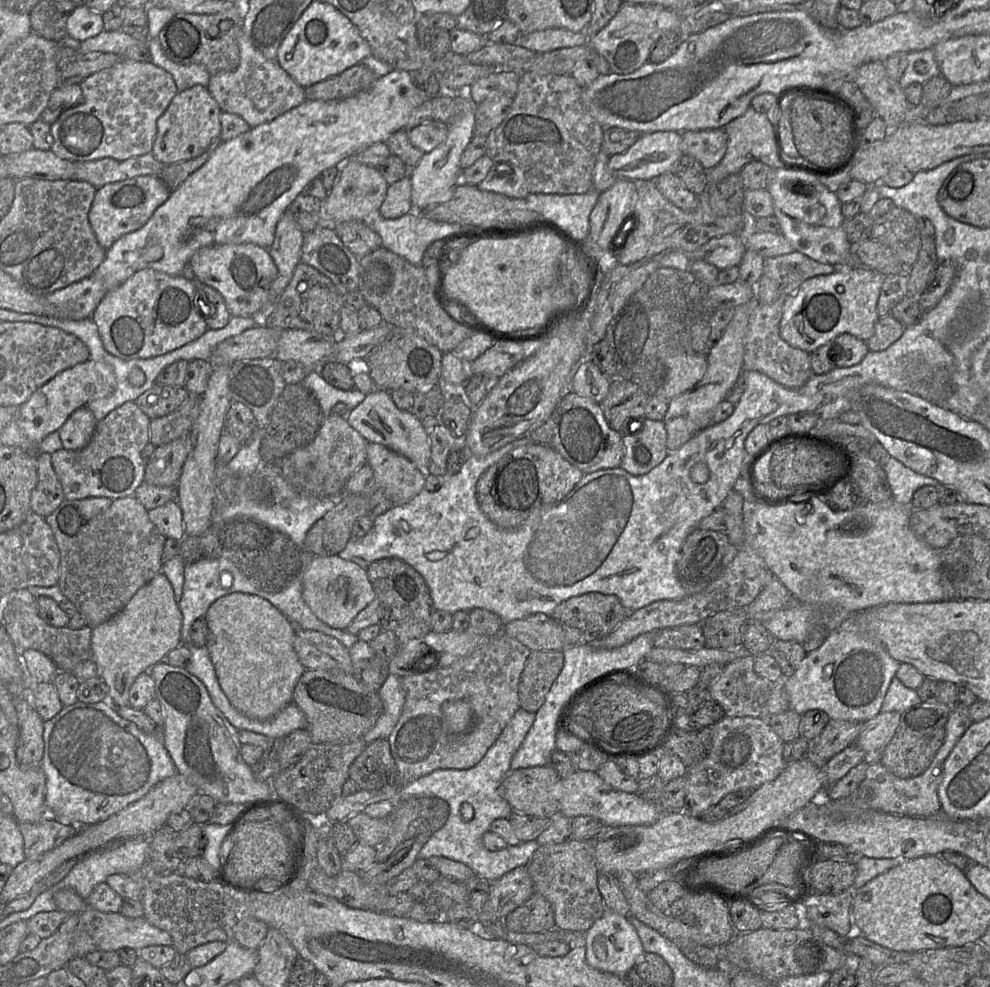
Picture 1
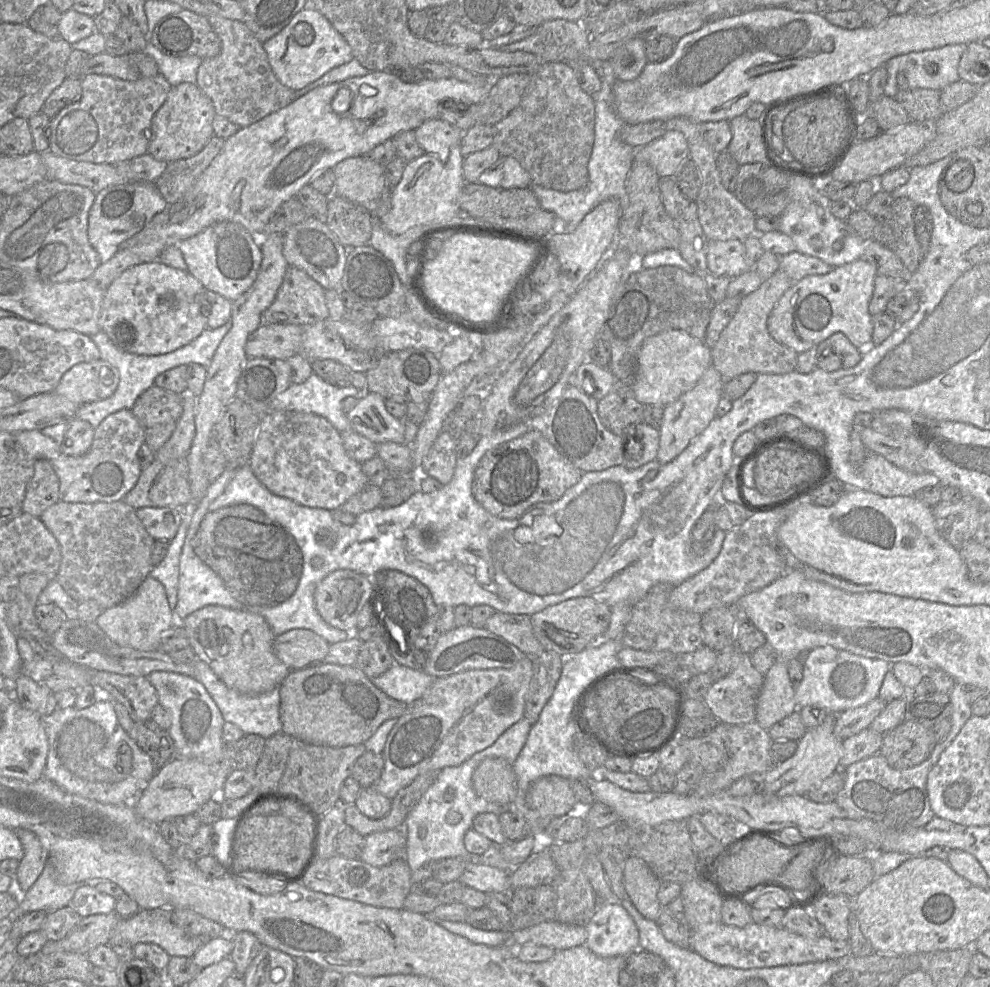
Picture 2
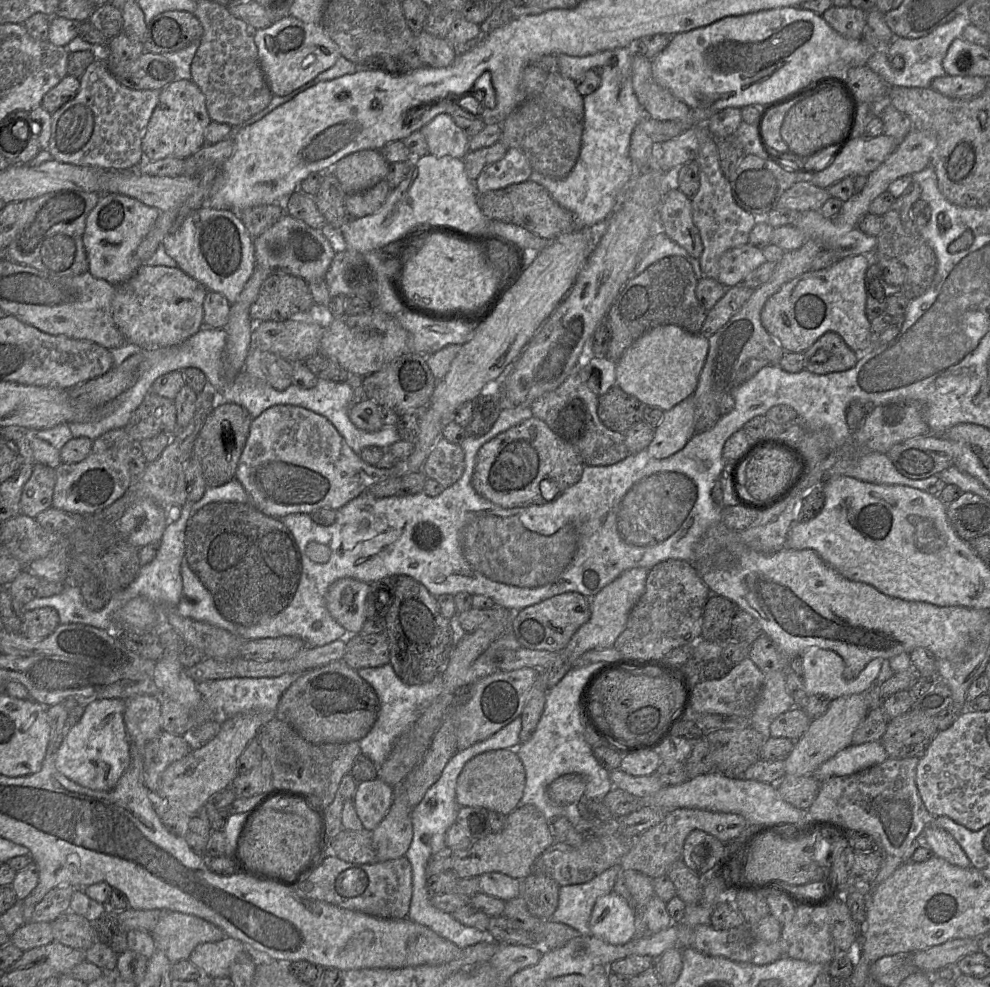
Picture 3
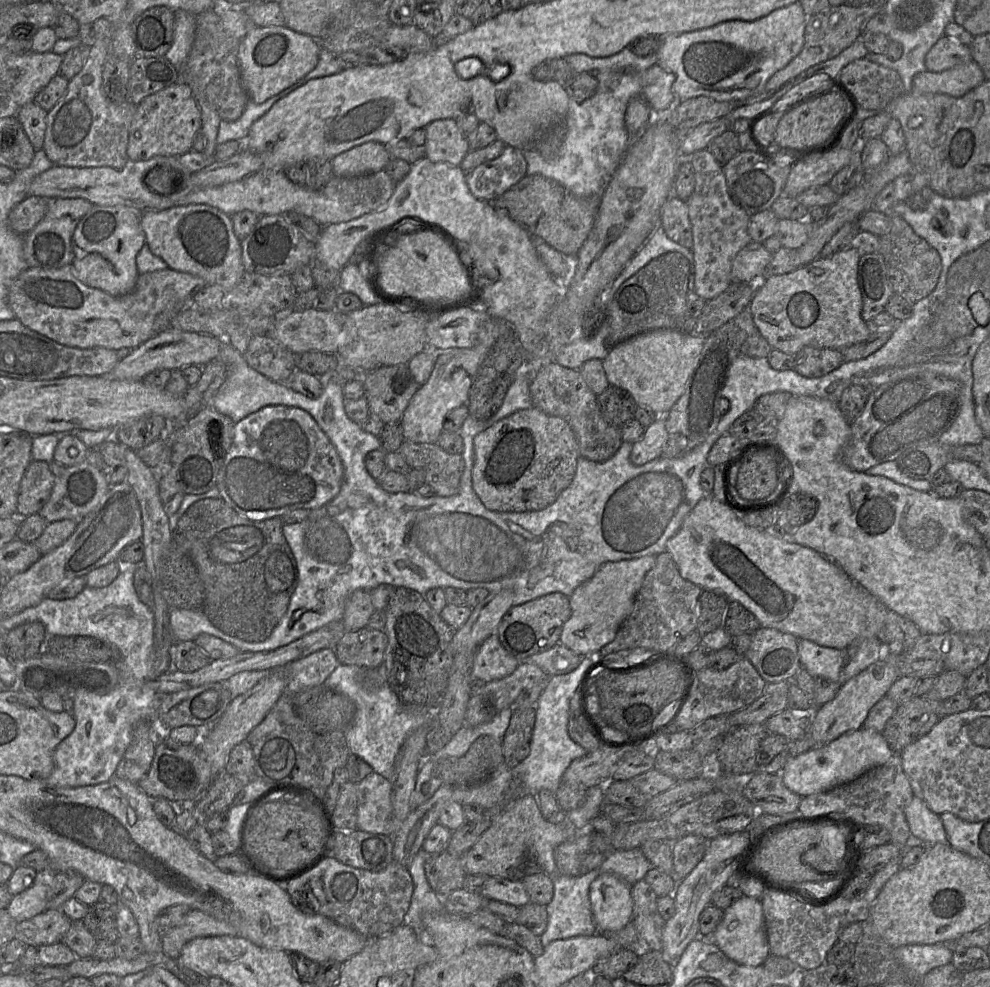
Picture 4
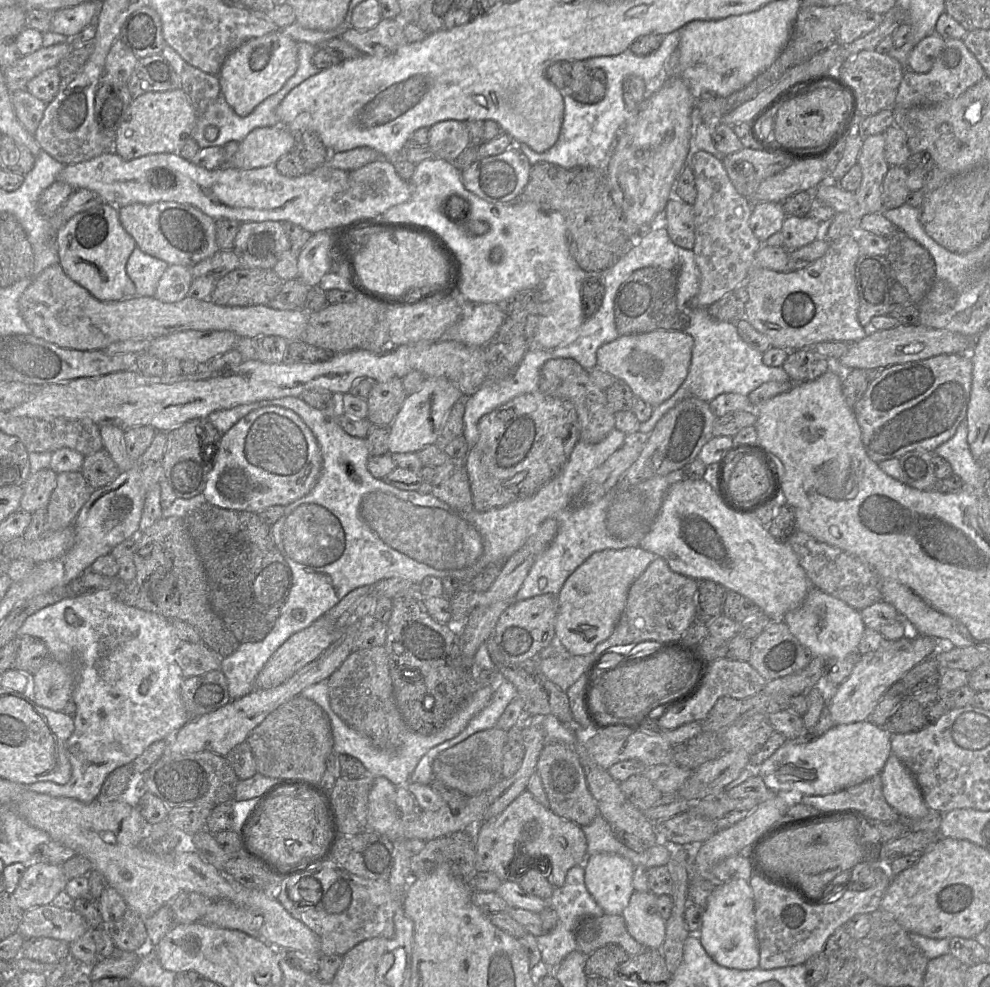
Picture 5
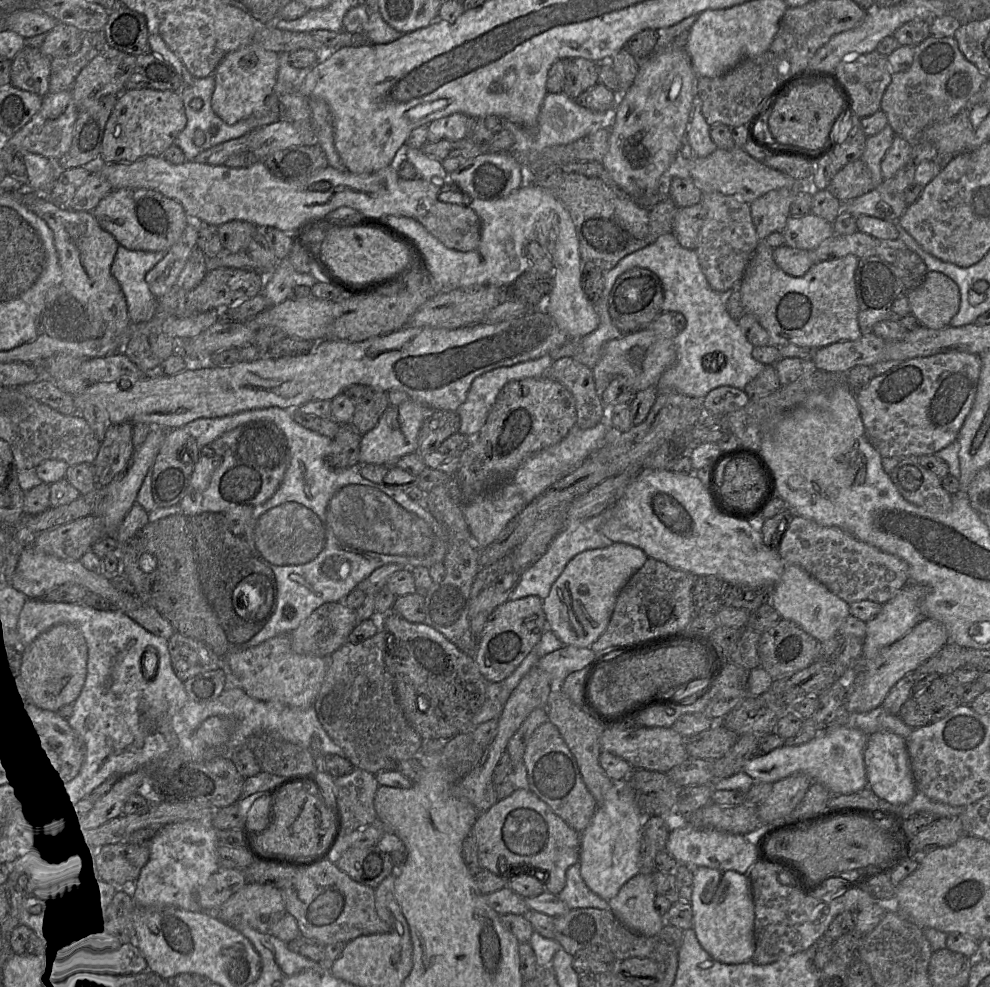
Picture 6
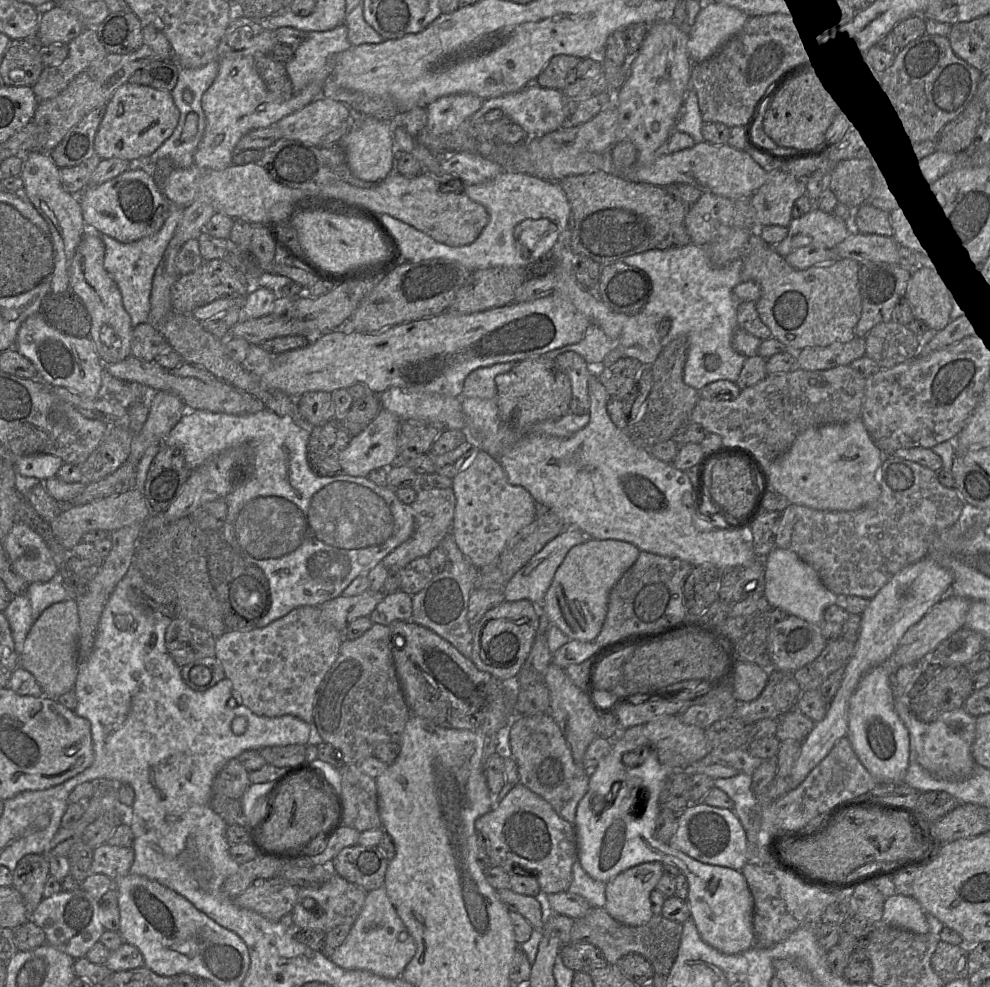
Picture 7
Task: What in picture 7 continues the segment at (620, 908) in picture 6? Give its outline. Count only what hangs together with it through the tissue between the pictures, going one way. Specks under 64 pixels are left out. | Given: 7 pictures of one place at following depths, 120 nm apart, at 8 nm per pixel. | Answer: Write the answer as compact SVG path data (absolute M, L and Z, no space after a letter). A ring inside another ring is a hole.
M658 861L638 864L619 873L605 884L606 903L604 909L614 920L628 926L640 926L653 917L650 894L663 876L662 864Z

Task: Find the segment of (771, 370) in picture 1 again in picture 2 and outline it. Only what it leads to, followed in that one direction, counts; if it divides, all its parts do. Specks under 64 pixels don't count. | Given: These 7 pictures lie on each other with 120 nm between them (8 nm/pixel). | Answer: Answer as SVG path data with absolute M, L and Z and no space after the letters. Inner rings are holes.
M778 270L762 282L760 287L741 299L733 318L711 348L711 365L727 382L747 372L758 374L787 374L795 371L798 353L778 343L768 332L767 319L781 296L796 282Z

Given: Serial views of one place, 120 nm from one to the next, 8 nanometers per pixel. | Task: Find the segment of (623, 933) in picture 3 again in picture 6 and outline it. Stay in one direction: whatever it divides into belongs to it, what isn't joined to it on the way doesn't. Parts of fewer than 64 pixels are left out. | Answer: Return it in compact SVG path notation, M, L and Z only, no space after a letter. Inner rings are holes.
M628 779L613 780L604 801L598 805L587 827L580 833L579 862L581 876L587 887L607 902L615 897L620 888L636 874L640 873L641 835L645 816L639 809L634 791Z

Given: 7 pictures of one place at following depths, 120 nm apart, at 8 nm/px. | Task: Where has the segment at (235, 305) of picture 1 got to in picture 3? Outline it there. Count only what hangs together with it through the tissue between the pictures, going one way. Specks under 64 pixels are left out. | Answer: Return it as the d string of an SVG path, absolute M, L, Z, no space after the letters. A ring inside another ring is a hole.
M203 206L192 211L179 229L164 239L162 247L183 272L204 285L208 291L222 294L232 305L256 267L253 239L237 213Z

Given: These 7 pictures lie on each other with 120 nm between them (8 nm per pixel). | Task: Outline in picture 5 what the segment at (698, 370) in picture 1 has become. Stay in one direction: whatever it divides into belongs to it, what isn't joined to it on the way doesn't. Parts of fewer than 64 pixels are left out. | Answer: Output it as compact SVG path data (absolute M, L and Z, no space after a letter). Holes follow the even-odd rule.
M683 330L622 335L598 348L596 365L617 380L626 382L637 398L655 407L669 399L686 379L693 346L693 337Z

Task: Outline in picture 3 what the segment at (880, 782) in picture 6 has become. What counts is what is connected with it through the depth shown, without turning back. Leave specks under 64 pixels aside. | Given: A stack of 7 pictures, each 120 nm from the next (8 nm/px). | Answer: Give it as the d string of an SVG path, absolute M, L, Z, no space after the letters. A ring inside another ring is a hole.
M932 824L925 827L922 835L926 844L936 856L962 868L971 867L971 861L957 841L944 829Z

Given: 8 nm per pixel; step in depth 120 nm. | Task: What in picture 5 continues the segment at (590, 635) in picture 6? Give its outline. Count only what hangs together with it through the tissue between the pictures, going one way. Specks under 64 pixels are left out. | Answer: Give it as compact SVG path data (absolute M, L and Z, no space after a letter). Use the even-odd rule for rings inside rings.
M640 547L603 550L593 553L567 578L558 594L559 610L555 625L555 638L570 655L591 655L599 643L611 636L625 609L630 586L656 557L652 552Z

